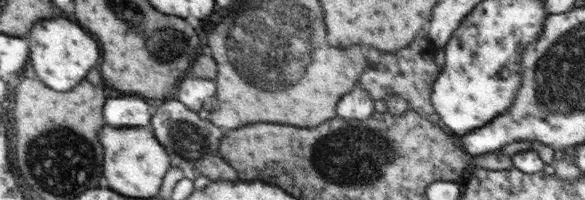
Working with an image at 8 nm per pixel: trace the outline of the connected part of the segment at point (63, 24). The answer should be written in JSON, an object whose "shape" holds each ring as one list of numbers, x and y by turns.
{"shape":[[64,18,38,22,38,26,34,26,34,30,30,32,29,43,32,46,30,60,38,78,58,92,68,92,78,86,102,58,98,42,84,28]]}

